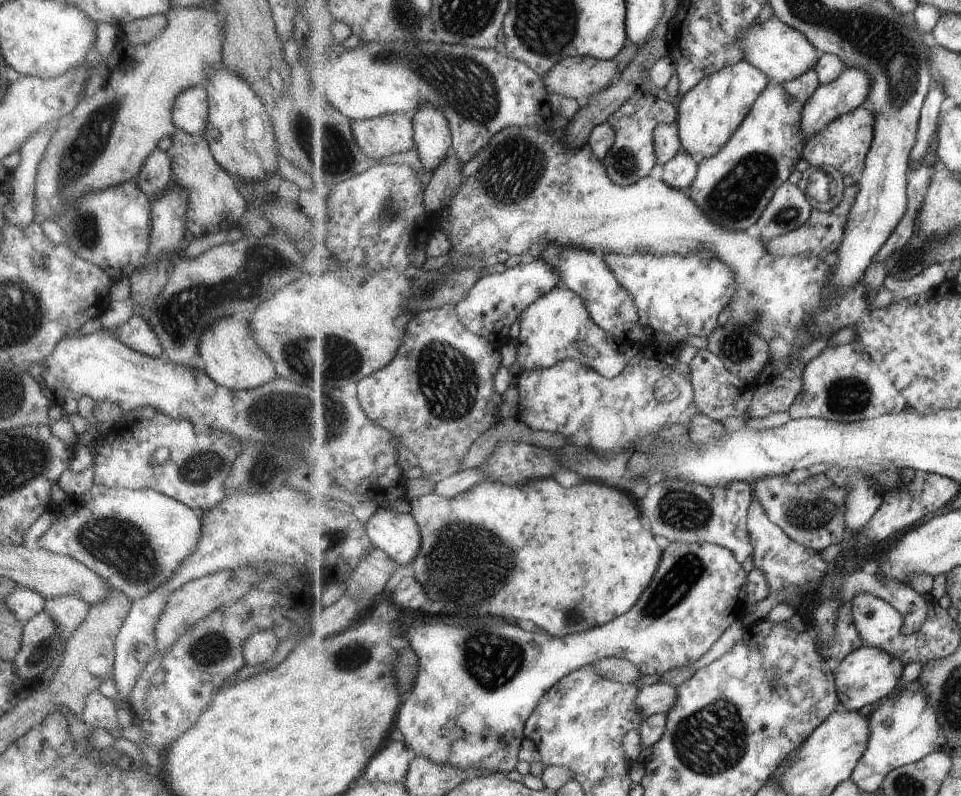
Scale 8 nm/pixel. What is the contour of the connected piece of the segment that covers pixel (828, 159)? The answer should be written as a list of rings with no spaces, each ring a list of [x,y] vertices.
[[[867,100],[865,104],[854,111],[835,119],[816,135],[807,137],[804,146],[804,159],[818,168],[833,167],[844,176],[851,176],[859,180],[866,169],[866,158],[874,140],[875,121],[874,106]]]

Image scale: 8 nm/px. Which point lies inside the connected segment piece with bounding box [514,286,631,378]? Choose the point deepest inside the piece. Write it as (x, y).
(558, 326)

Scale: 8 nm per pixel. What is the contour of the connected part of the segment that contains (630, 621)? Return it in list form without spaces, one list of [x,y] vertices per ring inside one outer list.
[[[677,541],[667,542],[664,552],[665,554],[663,555],[661,564],[659,564],[658,571],[655,573],[654,579],[646,588],[646,592],[643,593],[642,597],[635,603],[635,606],[633,606],[629,612],[623,614],[623,616],[615,618],[614,621],[595,627],[594,629],[589,629],[585,633],[575,633],[563,638],[557,638],[547,634],[547,632],[525,632],[523,628],[519,628],[519,626],[515,626],[515,624],[509,624],[509,622],[505,622],[503,618],[483,616],[483,618],[471,618],[469,630],[467,630],[467,626],[457,628],[457,626],[446,626],[435,622],[426,625],[423,623],[423,626],[411,628],[409,634],[402,634],[402,636],[410,640],[411,646],[415,649],[420,660],[420,669],[416,685],[413,688],[413,694],[400,706],[400,711],[396,718],[395,729],[399,730],[404,737],[403,744],[413,750],[417,757],[426,757],[439,765],[450,765],[451,767],[458,767],[459,769],[477,769],[485,773],[507,774],[511,772],[511,770],[515,770],[517,764],[519,764],[520,758],[518,756],[526,737],[525,728],[527,719],[534,713],[534,710],[539,706],[539,702],[542,701],[547,691],[551,690],[557,682],[573,671],[579,670],[587,665],[593,665],[602,658],[617,657],[638,664],[644,674],[664,675],[667,671],[690,665],[692,662],[697,662],[699,658],[703,658],[703,656],[717,644],[718,640],[723,636],[723,633],[725,633],[734,622],[741,621],[746,615],[746,609],[748,608],[748,592],[746,589],[748,585],[747,572],[743,570],[743,566],[741,566],[741,563],[731,550],[713,543],[685,544]]]

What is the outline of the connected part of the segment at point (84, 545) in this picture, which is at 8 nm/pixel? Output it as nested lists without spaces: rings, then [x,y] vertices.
[[[93,485],[91,490],[88,490],[85,494],[80,494],[79,496],[67,495],[62,506],[53,508],[53,514],[56,516],[56,519],[53,524],[38,537],[36,540],[37,546],[46,551],[65,555],[79,561],[83,566],[91,570],[93,574],[102,578],[111,589],[118,590],[121,594],[124,594],[130,602],[142,599],[154,588],[162,585],[163,582],[175,572],[175,569],[182,564],[183,559],[191,554],[191,551],[196,547],[200,537],[200,514],[197,511],[191,510],[188,506],[181,504],[174,498],[149,489],[118,489],[117,487]]]

